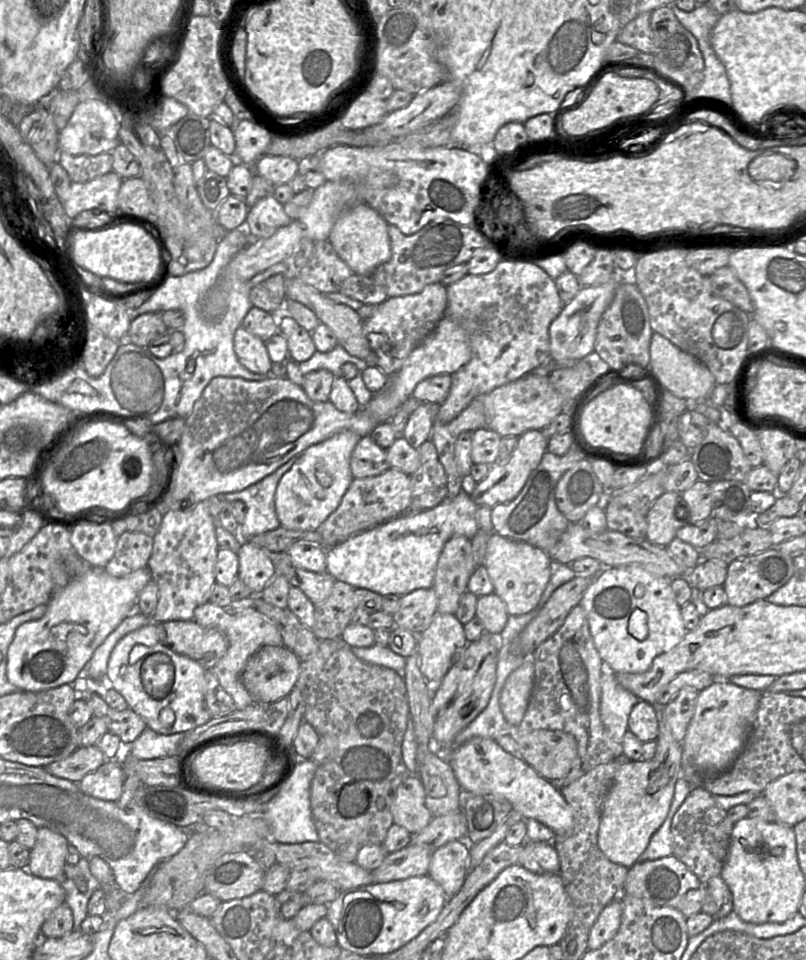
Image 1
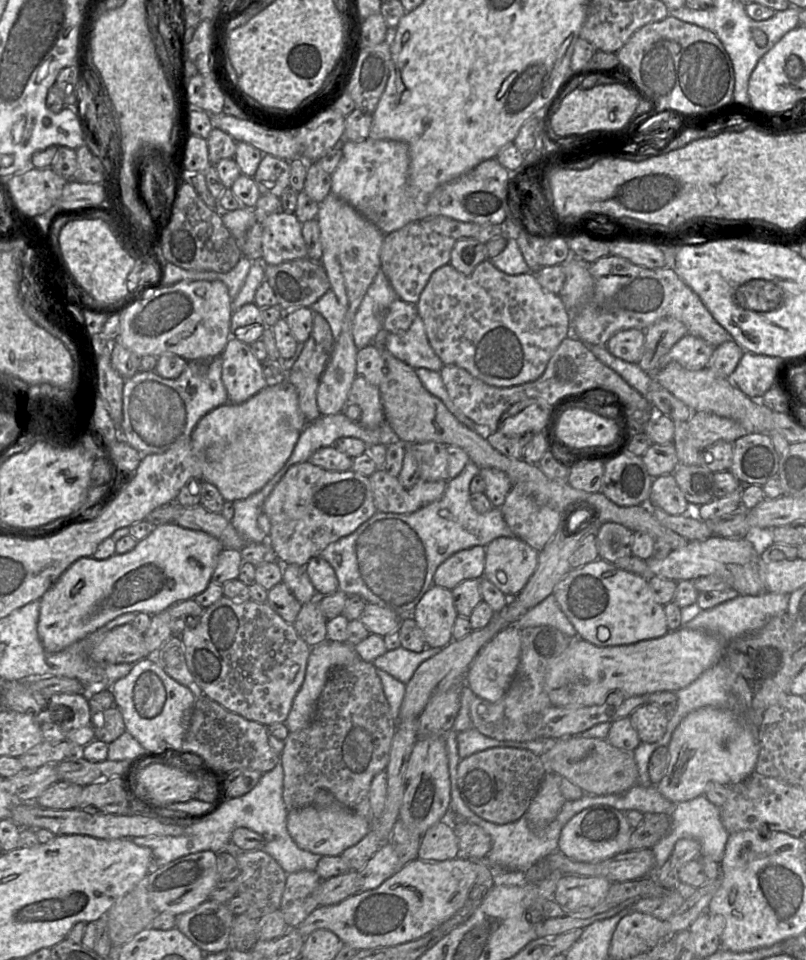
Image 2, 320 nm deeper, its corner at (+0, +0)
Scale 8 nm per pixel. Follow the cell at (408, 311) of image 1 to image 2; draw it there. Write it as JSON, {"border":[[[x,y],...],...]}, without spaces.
{"border":[[[418,315],[408,330],[397,333],[390,332],[385,346],[396,358],[414,369],[427,368],[440,371],[444,366],[431,347],[424,322]]]}

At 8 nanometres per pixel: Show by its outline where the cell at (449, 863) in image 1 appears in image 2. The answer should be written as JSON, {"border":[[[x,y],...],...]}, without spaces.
{"border":[[[440,820],[427,829],[422,835],[417,856],[422,861],[445,861],[460,857],[453,828]]]}

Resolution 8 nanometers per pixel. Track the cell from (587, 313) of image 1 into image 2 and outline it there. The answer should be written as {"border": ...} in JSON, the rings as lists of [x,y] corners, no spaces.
{"border":[[[608,255],[591,263],[589,272],[594,280],[593,295],[585,305],[571,314],[571,334],[585,344],[605,345],[619,331],[631,328],[645,330],[666,317],[681,321],[688,330],[687,334],[697,336],[714,347],[730,339],[729,333],[715,320],[699,296],[680,279],[673,268],[648,269],[625,258]]]}

